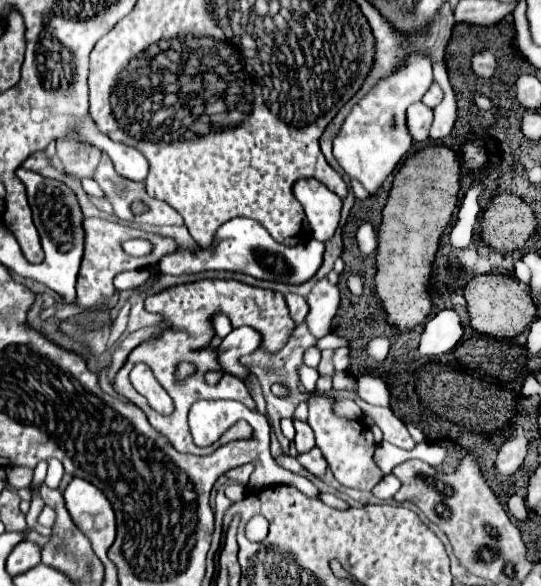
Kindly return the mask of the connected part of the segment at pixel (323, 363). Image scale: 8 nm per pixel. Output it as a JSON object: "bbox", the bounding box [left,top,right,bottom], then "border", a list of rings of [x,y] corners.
{"bbox":[318,349,334,375],"border":[[[324,349],[322,351],[322,359],[320,359],[320,365],[318,365],[318,373],[322,373],[322,375],[334,375],[332,355],[334,355],[334,349]]]}

